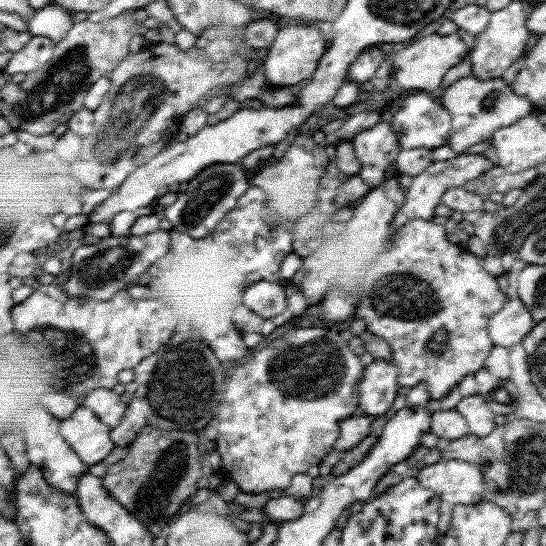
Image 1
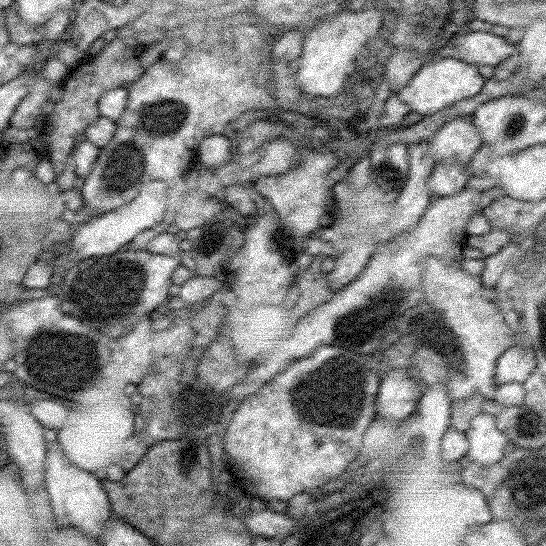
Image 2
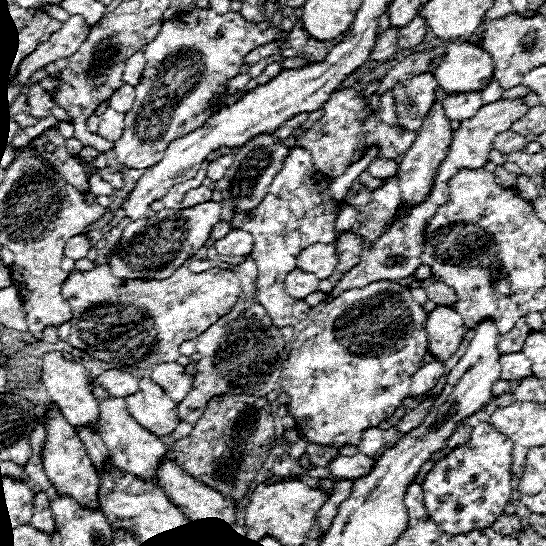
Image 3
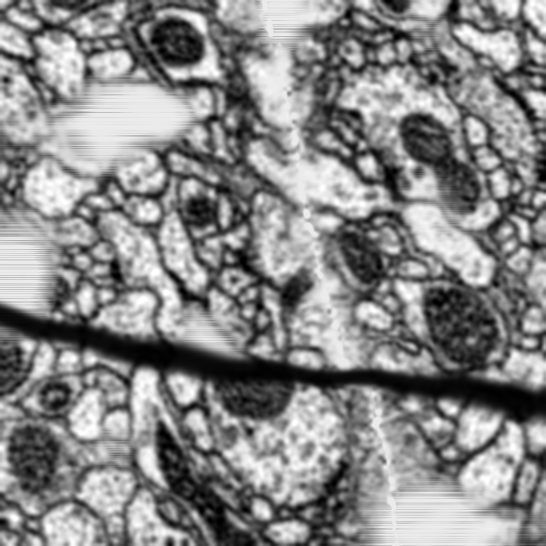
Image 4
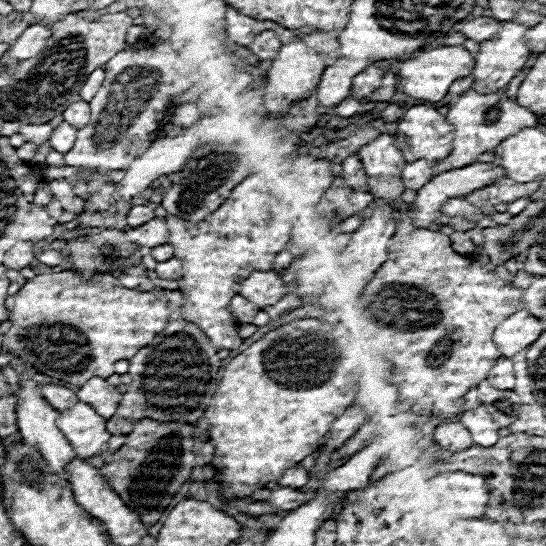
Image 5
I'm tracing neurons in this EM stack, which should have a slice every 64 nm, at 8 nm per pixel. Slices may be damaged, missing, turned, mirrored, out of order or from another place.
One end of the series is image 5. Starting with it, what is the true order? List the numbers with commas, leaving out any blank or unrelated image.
5, 1, 3, 4, 2

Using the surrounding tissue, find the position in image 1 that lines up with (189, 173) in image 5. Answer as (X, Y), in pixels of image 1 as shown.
(194, 183)

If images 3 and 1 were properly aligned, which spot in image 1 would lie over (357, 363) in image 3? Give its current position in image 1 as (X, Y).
(291, 405)

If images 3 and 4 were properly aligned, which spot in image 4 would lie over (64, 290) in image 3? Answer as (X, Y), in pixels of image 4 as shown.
(545, 374)

